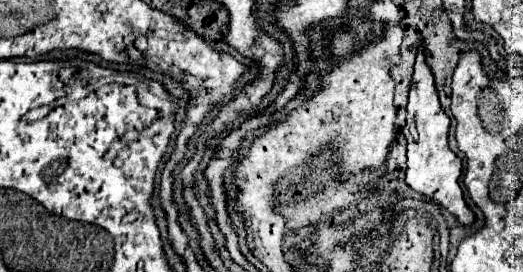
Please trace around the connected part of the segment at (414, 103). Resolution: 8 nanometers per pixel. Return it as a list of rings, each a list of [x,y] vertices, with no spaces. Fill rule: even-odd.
[[[420,52],[422,58],[418,58],[418,64],[414,68],[412,76],[412,86],[410,86],[410,98],[408,98],[408,116],[406,116],[406,126],[402,128],[402,134],[408,138],[408,168],[406,168],[406,184],[422,194],[424,198],[432,200],[434,204],[446,208],[458,222],[460,226],[470,226],[474,222],[474,212],[466,206],[462,188],[458,184],[462,176],[462,160],[450,150],[448,146],[448,130],[450,130],[450,118],[446,116],[444,108],[440,106],[438,94],[436,94],[436,82],[432,78],[432,70],[426,64],[424,54]],[[410,128],[416,128],[418,138],[412,140]]]

